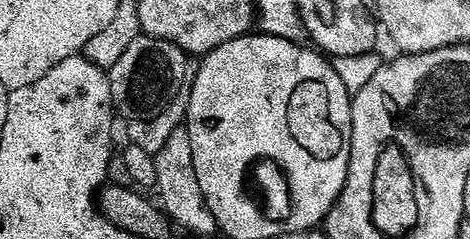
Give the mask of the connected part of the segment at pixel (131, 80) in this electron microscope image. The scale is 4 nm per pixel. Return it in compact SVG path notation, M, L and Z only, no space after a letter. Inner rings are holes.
M141 36L126 48L122 60L114 64L108 74L115 113L128 122L150 120L177 101L176 93L185 89L186 79L180 74L180 58L184 51L166 40Z

